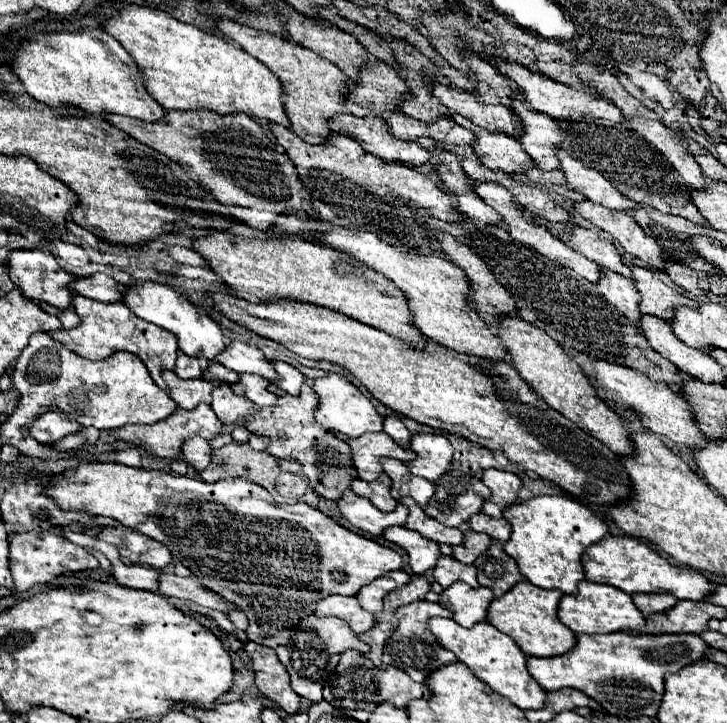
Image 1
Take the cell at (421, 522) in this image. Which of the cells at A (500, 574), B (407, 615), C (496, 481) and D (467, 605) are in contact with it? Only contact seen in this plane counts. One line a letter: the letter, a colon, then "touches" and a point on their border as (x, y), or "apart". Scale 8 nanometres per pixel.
A: apart
B: apart
C: apart
D: apart

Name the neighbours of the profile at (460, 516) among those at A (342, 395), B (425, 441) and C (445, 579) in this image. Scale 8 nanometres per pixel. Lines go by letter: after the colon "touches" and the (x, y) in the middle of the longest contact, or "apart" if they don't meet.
A: apart
B: touches (443, 474)
C: apart

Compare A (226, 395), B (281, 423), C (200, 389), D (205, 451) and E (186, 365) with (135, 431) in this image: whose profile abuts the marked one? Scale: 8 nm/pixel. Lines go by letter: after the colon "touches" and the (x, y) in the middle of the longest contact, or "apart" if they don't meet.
A: touches (216, 416)
B: apart
C: touches (195, 407)
D: touches (188, 439)
E: apart

